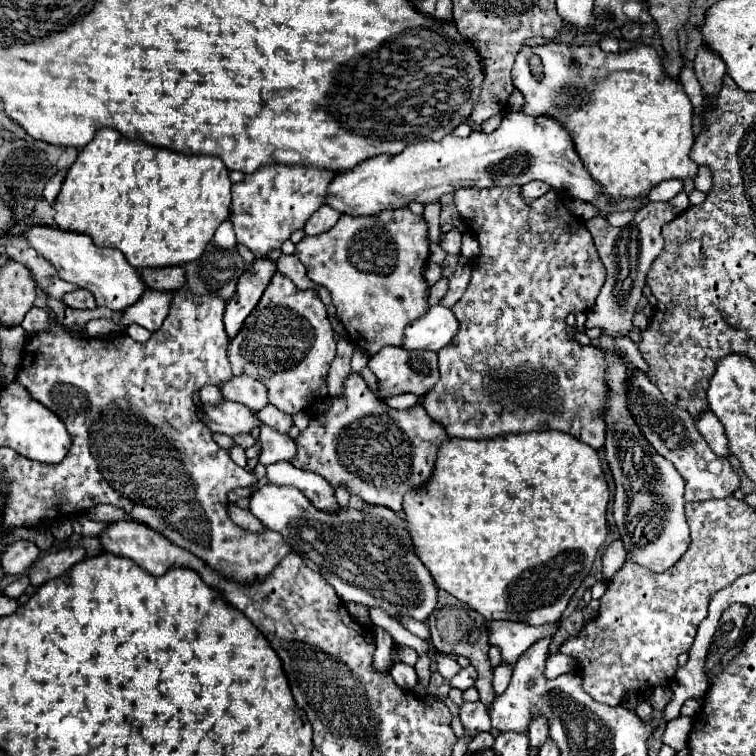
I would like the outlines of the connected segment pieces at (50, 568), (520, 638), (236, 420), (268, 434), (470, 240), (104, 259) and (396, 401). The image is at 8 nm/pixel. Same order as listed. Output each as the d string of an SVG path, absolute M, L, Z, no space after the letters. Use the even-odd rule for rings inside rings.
M62 548L58 552L50 552L46 556L42 556L28 572L30 580L34 586L44 584L46 580L52 580L56 576L62 576L62 572L66 572L70 566L74 566L76 562L86 558L86 550L84 548Z
M492 620L488 624L490 624L490 644L496 644L502 650L502 660L508 664L516 664L518 656L530 644L534 644L544 636L554 636L562 628L562 624L530 626L522 622L504 622L504 620Z
M222 402L218 406L202 406L206 410L206 426L212 432L228 434L228 436L240 436L240 434L252 434L256 428L262 426L262 420L246 406L234 404L234 402Z
M262 426L260 428L260 464L268 466L272 462L280 462L280 460L292 460L296 456L296 444L288 434L280 434L274 432L274 428Z
M464 234L464 238L462 238L462 254L468 256L470 260L478 258L480 246L478 246L478 240L472 234Z
M34 224L34 226L24 226L22 238L58 270L62 280L72 282L80 288L88 288L94 294L98 306L106 306L110 310L126 310L146 290L138 270L124 260L122 252L114 248L96 246L88 234L66 232L56 226Z
M398 394L398 396L388 396L383 400L390 408L398 408L398 410L404 410L404 408L410 408L410 406L416 404L414 394Z

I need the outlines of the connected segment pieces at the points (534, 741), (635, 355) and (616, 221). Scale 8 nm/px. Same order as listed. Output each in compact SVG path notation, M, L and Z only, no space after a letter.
M534 720L534 724L530 724L530 746L534 750L540 750L540 746L548 740L548 728L546 728L546 722L544 720Z
M628 337L616 338L616 346L626 354L627 358L640 370L645 373L649 372L646 361L642 358L637 345Z
M637 209L636 211L629 211L629 212L616 212L616 213L609 213L607 215L607 220L610 224L612 224L612 226L616 226L616 227L624 227L626 226L626 224L628 224L628 222L632 221L632 214L633 214L633 218L636 214L636 212L638 212L639 209Z

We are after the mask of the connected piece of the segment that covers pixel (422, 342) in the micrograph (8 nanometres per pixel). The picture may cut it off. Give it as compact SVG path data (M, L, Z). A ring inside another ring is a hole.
M432 306L422 320L406 326L406 336L402 346L406 350L434 350L452 344L460 330L460 322L454 312L446 306Z

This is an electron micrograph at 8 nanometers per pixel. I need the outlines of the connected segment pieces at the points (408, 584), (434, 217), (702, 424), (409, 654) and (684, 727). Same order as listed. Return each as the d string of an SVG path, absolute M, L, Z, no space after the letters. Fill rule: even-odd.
M266 484L258 492L254 492L250 498L250 510L266 528L280 532L290 544L290 548L298 552L302 560L306 560L306 566L324 576L344 602L364 604L366 608L382 608L384 612L388 612L390 618L412 618L420 622L426 622L428 616L434 612L438 602L438 586L428 568L416 556L416 548L412 544L406 520L394 510L364 504L362 510L340 508L338 512L324 512L318 510L296 488L276 484Z
M434 202L434 204L426 204L424 206L424 218L430 226L430 240L440 244L440 236L442 236L442 230L440 230L440 204Z
M704 410L700 412L696 418L694 418L694 424L698 428L698 432L702 434L702 438L708 442L708 446L712 448L712 452L716 456L728 456L728 440L726 440L726 434L724 434L724 428L722 424L716 420L716 416L710 412L710 410Z
M400 646L400 656L396 656L396 654L392 654L392 658L394 658L394 662L398 662L398 660L402 660L402 662L406 662L406 664L410 664L410 666L414 666L416 662L418 662L418 654L412 650L412 648L408 648L408 646Z
M678 716L666 724L662 742L672 746L674 750L680 750L688 744L688 734L692 728L692 718L690 716Z

